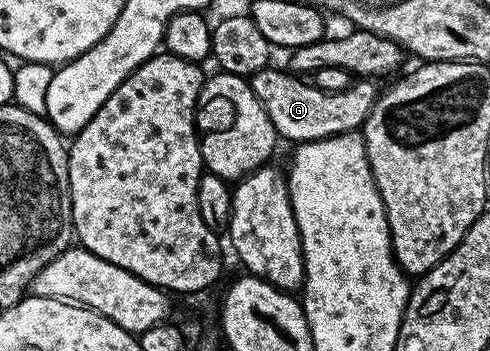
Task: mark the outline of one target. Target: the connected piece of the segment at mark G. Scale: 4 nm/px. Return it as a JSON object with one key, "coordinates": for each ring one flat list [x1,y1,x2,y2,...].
{"coordinates":[[258,70,249,78,252,92,257,96,261,108,265,108,280,139,288,138,291,144,316,142,329,136,358,131,366,122,377,97,374,81,355,80,348,90,325,92,310,81,284,70]]}

